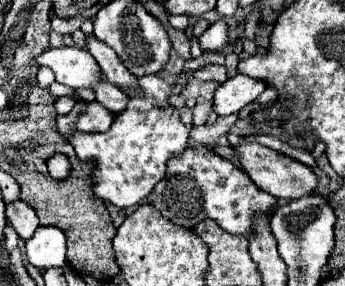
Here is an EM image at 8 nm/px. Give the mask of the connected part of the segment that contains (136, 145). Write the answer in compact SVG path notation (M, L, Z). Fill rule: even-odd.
M157 75L141 77L137 83L141 87L141 93L129 93L129 107L125 113L115 117L109 131L77 131L69 139L79 159L95 159L95 195L117 207L131 207L141 203L165 175L165 163L173 155L179 155L187 147L189 139L189 129L179 121L179 111L169 103L171 95L177 95L177 87L167 85ZM161 105L165 105L169 113L161 113Z

